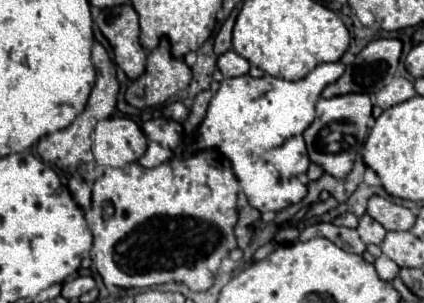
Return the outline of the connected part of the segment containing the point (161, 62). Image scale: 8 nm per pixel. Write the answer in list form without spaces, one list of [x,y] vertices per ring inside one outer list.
[[[162,39],[156,49],[148,53],[144,75],[140,75],[126,89],[126,101],[132,107],[152,107],[166,103],[172,95],[186,89],[192,81],[190,67],[172,57],[170,41]]]

